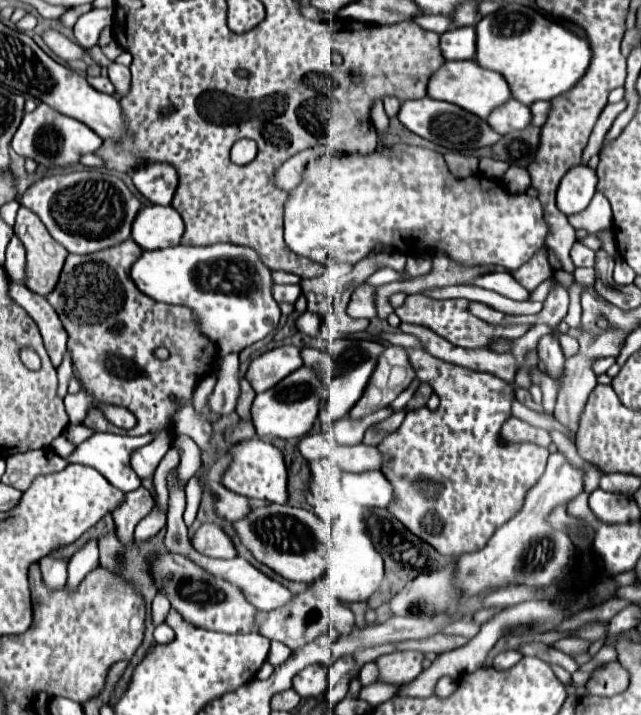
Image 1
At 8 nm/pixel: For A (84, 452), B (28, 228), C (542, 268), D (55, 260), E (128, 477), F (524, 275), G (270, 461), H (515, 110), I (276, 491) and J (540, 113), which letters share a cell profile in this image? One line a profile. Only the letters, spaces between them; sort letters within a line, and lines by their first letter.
A E
B D
C F
G I
H
J

